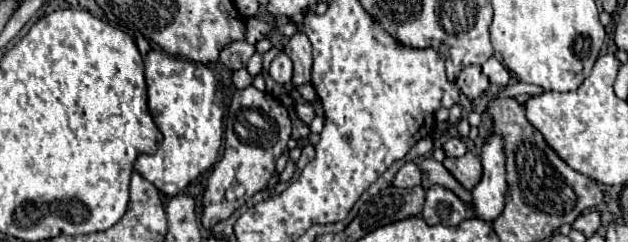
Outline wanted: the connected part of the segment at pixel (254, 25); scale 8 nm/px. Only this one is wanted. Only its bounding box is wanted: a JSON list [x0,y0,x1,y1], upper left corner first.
[247,19,269,45]

